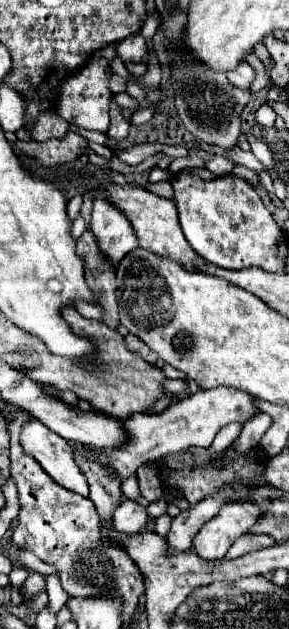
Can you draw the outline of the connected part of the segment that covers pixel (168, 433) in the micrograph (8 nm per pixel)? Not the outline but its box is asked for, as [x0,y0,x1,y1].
[102,386,258,478]

